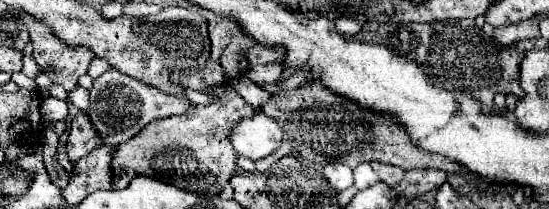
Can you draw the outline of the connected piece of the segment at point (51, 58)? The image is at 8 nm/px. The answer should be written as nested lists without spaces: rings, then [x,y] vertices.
[[[20,16],[28,28],[30,40],[34,44],[32,60],[38,64],[40,72],[44,72],[54,84],[60,84],[66,92],[72,92],[78,86],[78,78],[88,72],[88,64],[94,54],[88,48],[70,48],[60,42],[44,22]]]

